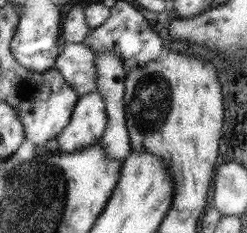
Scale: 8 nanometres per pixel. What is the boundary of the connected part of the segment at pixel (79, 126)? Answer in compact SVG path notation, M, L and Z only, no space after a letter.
M98 92L77 96L68 125L56 136L59 149L78 151L98 142L106 122L104 102Z

